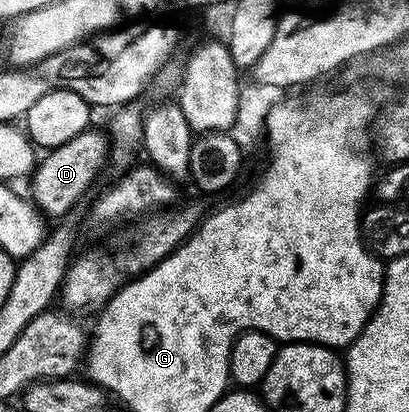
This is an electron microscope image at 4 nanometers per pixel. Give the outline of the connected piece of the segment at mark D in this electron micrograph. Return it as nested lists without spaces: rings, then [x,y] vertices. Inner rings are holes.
[[[90,128],[79,132],[75,140],[67,140],[67,144],[59,144],[48,151],[49,154],[38,161],[32,175],[31,183],[37,189],[35,202],[37,206],[50,219],[61,218],[89,189],[93,181],[101,174],[101,169],[111,158],[111,142],[104,133],[96,128]]]

